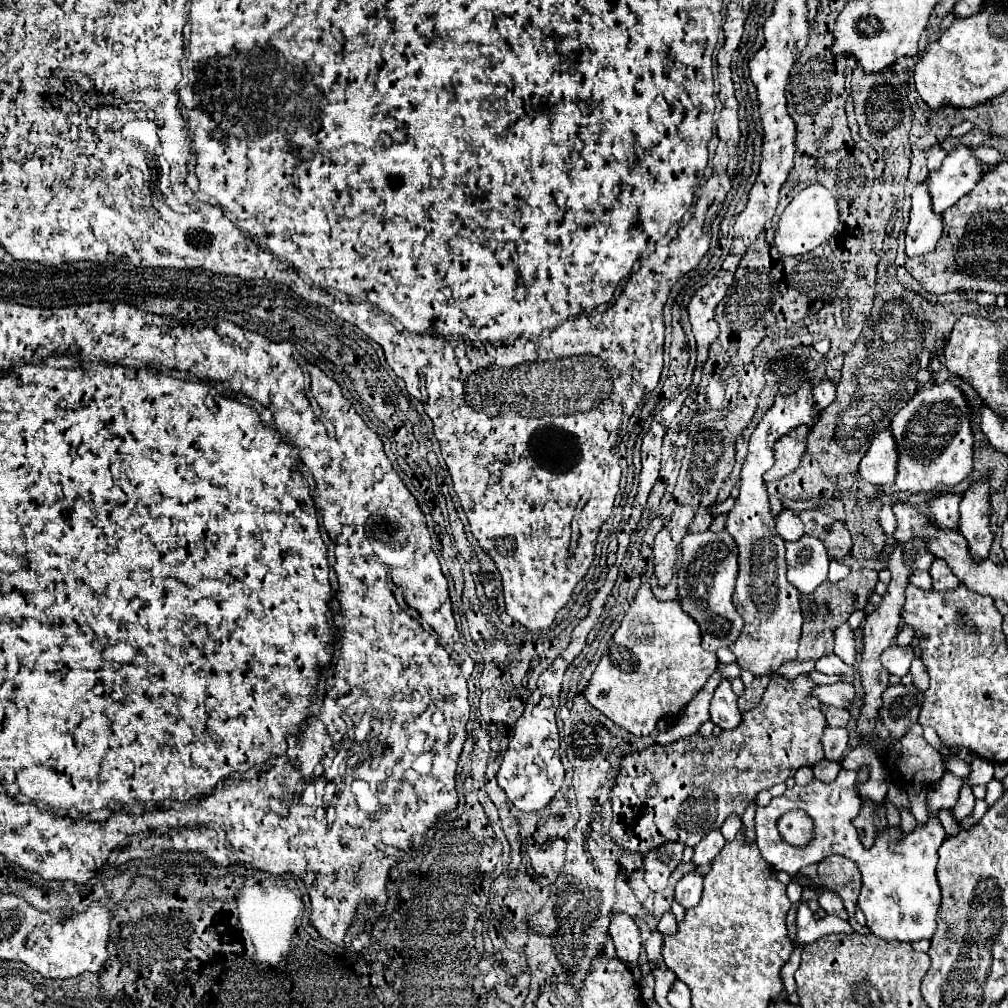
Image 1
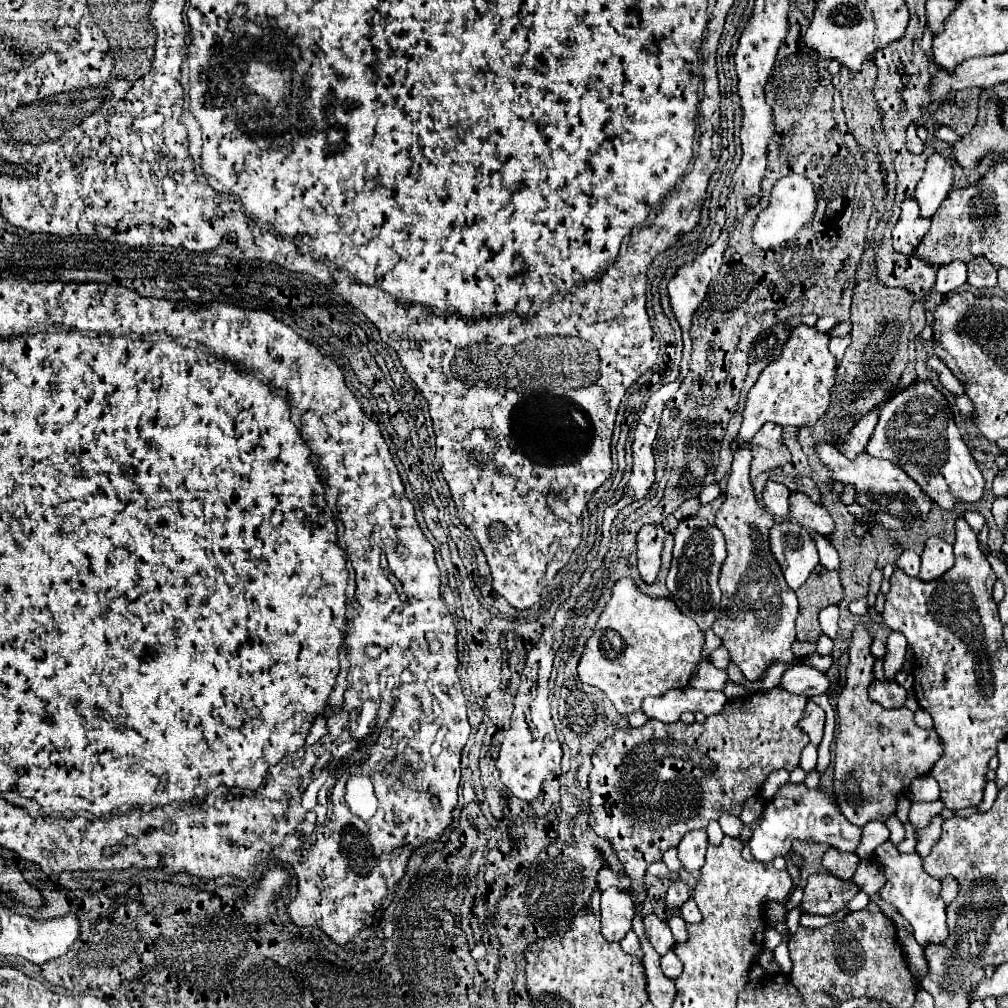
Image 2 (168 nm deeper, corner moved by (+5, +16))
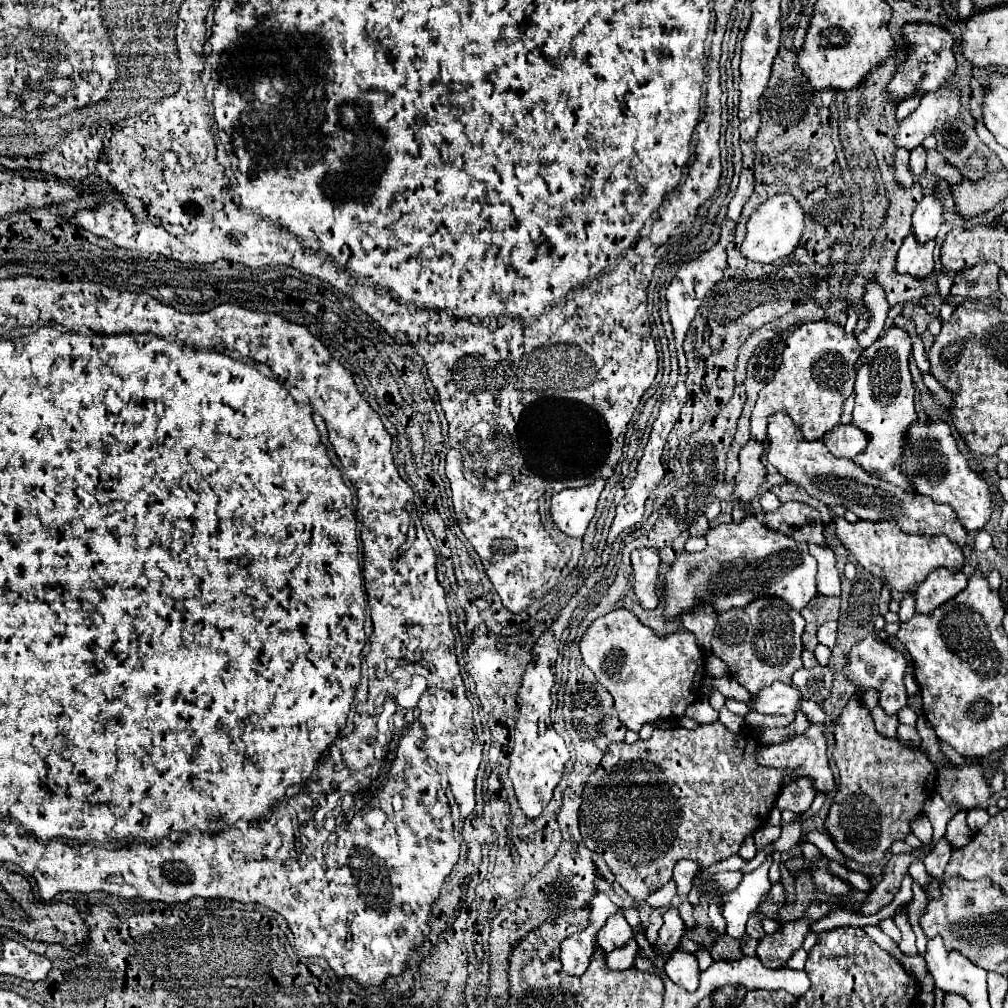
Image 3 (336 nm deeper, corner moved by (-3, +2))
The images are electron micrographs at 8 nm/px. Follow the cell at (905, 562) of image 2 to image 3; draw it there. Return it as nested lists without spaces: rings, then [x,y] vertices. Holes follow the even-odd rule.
[[[907,592],[905,598],[901,600],[899,618],[901,618],[901,622],[907,622],[907,620],[911,620],[913,614],[915,614],[915,592]]]

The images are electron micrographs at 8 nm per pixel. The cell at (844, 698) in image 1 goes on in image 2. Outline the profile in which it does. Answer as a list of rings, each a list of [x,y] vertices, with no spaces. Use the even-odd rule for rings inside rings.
[[[793,664],[783,672],[781,686],[789,690],[791,694],[801,694],[801,696],[811,698],[817,694],[825,694],[829,690],[829,680],[823,672],[811,666]]]

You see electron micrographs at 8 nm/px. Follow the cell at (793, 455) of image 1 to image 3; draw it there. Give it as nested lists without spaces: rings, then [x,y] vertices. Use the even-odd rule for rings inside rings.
[[[749,440],[741,452],[739,452],[739,472],[735,476],[735,490],[733,496],[739,502],[751,502],[755,496],[759,496],[761,486],[767,480],[765,464],[761,462],[761,456],[765,452],[765,444],[759,440]]]

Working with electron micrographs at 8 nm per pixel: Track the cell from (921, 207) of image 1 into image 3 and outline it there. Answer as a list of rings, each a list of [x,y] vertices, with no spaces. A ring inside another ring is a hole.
[[[909,232],[897,254],[897,272],[911,274],[915,278],[927,278],[933,270],[935,240],[919,244],[915,234]]]

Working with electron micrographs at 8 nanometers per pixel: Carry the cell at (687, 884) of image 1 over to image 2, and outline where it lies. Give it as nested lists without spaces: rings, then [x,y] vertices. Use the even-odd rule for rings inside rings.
[[[675,880],[675,882],[671,884],[671,888],[667,890],[667,894],[665,894],[665,904],[667,904],[669,910],[681,908],[681,906],[687,902],[687,898],[689,898],[687,884],[681,882],[681,880]]]

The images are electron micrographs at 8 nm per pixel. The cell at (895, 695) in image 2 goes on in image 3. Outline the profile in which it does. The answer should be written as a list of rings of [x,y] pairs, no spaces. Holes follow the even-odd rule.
[[[879,704],[871,710],[871,716],[875,720],[875,726],[881,734],[885,736],[895,736],[897,734],[897,726],[899,726],[899,718],[897,716],[889,716]]]

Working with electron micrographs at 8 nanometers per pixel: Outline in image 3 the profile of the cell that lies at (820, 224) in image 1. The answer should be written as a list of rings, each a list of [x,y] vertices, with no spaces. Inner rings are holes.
[[[791,194],[771,196],[749,218],[749,222],[747,222],[747,236],[745,236],[743,244],[741,244],[741,252],[743,252],[743,256],[747,256],[753,262],[771,264],[771,262],[775,262],[779,258],[789,256],[799,246],[803,228],[805,228],[805,210],[797,202],[797,198],[793,198]]]

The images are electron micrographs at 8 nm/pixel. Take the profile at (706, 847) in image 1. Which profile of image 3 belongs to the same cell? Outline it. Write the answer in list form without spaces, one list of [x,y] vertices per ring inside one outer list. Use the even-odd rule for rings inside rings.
[[[681,860],[675,864],[673,870],[673,880],[677,882],[677,894],[679,896],[687,896],[691,892],[693,886],[693,878],[699,872],[699,864],[693,860]]]

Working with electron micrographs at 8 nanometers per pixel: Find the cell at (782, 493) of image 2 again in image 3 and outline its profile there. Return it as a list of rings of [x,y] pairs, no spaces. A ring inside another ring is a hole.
[[[765,492],[761,496],[761,506],[763,506],[765,512],[777,512],[779,506],[781,506],[781,500],[773,492]]]

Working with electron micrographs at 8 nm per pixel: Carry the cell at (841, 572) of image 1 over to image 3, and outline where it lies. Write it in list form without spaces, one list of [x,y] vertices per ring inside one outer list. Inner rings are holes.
[[[809,544],[811,556],[819,562],[819,574],[817,574],[817,592],[819,594],[841,594],[841,576],[837,570],[837,560],[835,554],[829,546],[819,546],[819,544]]]

